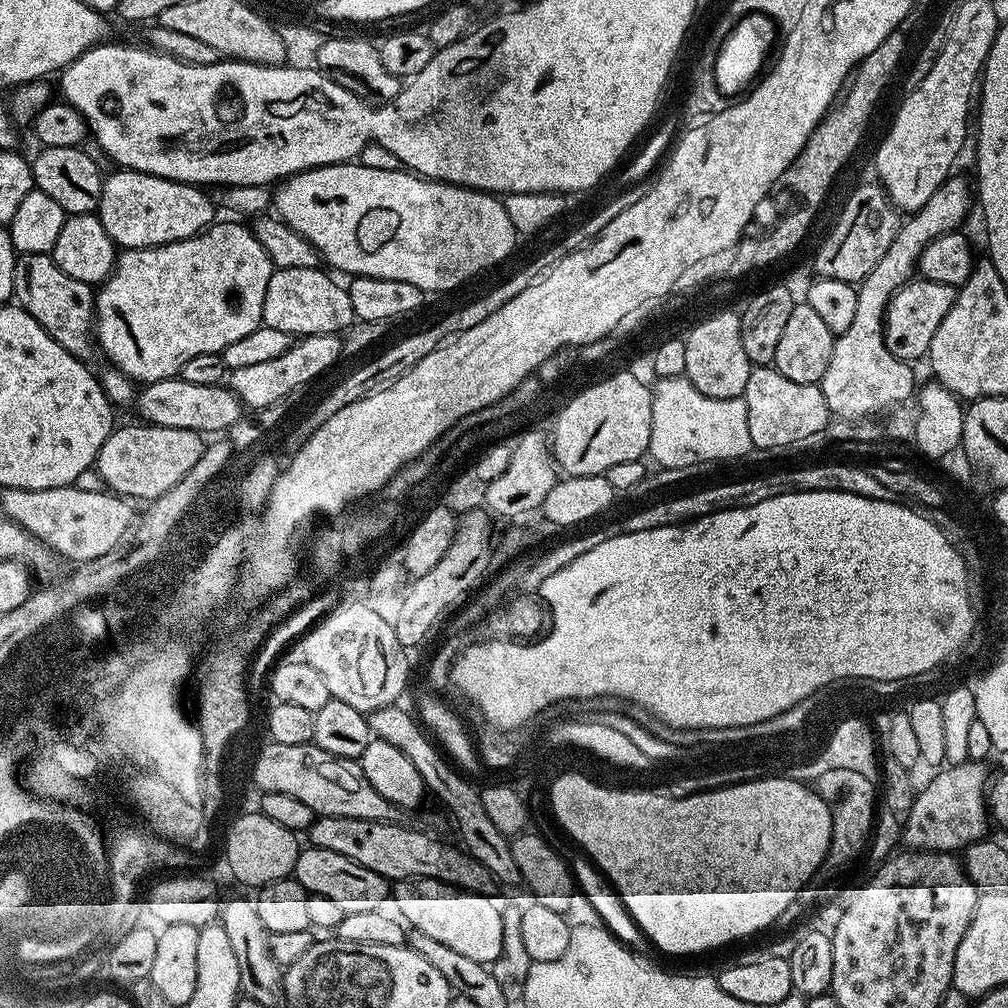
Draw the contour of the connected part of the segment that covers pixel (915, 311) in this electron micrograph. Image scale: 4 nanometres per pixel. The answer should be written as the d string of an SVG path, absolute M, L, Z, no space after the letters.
M913 278L904 284L897 292L892 295L888 303L888 309L884 315L884 341L890 350L898 359L905 362L916 362L916 359L927 357L928 347L934 338L934 330L942 326L942 318L950 314L950 306L954 306L956 301L957 289L951 284L934 282L923 278Z

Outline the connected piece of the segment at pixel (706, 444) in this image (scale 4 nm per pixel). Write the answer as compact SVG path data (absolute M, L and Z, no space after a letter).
M665 376L657 379L652 388L652 429L650 430L650 442L648 443L648 452L657 460L659 467L672 468L672 467L686 467L690 463L706 462L707 460L717 460L725 462L725 460L736 460L739 456L742 458L747 457L749 452L753 450L752 439L750 438L750 422L746 422L746 402L743 396L738 398L710 398L706 394L702 394L702 390L695 388L688 380L687 376Z

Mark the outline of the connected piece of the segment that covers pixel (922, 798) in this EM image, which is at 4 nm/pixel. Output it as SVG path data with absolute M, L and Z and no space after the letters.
M980 762L948 764L933 775L937 776L924 789L921 787L915 793L913 808L902 824L902 840L909 849L956 854L989 835L986 789L990 775L984 767Z

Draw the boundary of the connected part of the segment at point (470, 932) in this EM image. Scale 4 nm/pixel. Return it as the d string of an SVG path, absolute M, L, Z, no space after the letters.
M423 878L401 880L395 885L394 896L395 892L395 911L409 925L412 923L411 927L415 931L427 934L428 937L450 946L450 950L458 950L462 958L470 958L479 964L490 966L502 954L501 905L495 904L488 894L453 890L438 880Z

